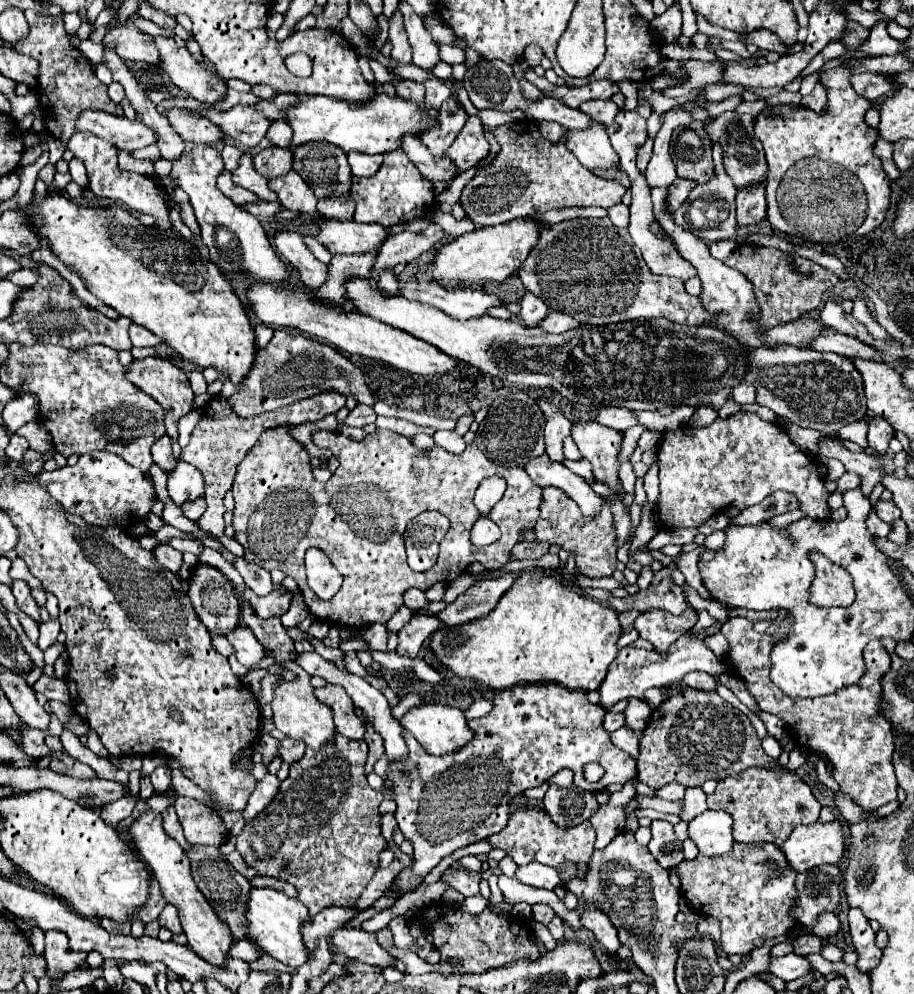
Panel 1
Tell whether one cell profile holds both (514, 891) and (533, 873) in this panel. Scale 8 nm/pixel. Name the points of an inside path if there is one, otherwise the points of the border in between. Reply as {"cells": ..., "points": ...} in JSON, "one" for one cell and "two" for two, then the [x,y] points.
{"cells":"two","points":[[515,877],[522,884],[533,886],[537,889],[554,891]]}

